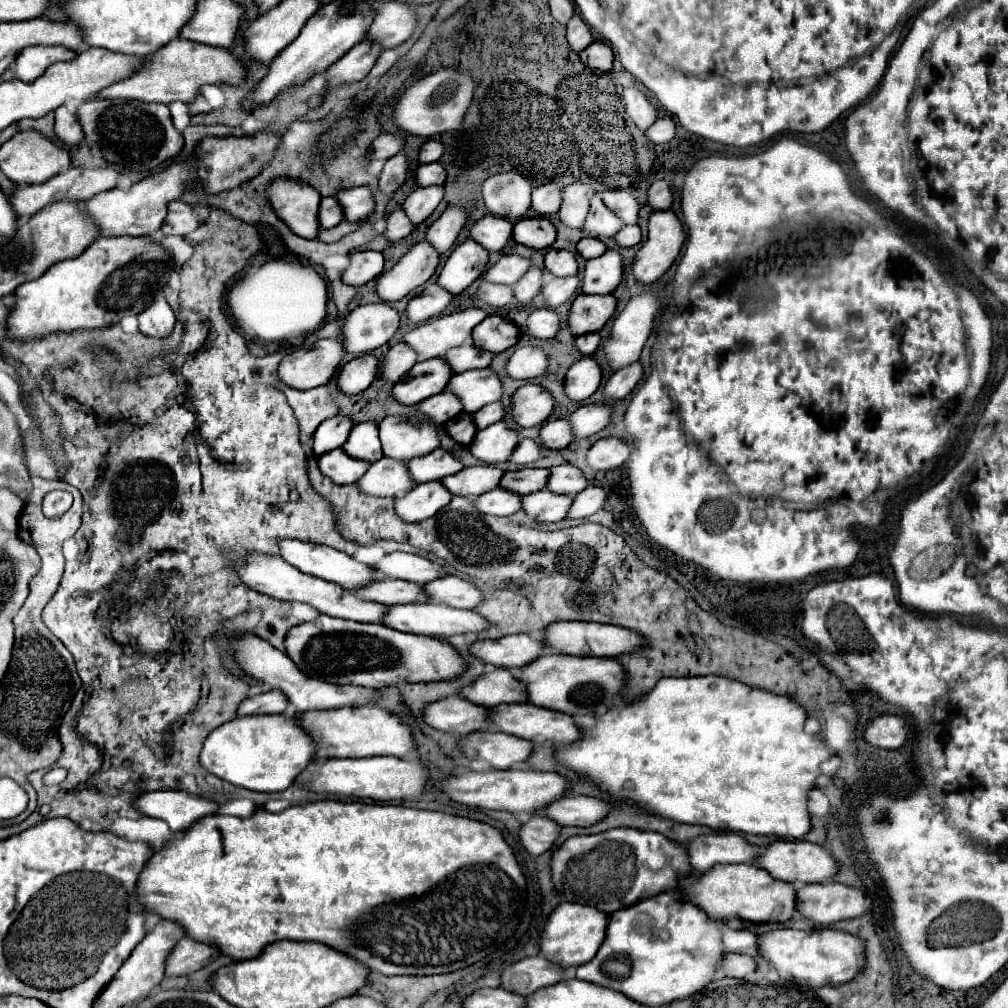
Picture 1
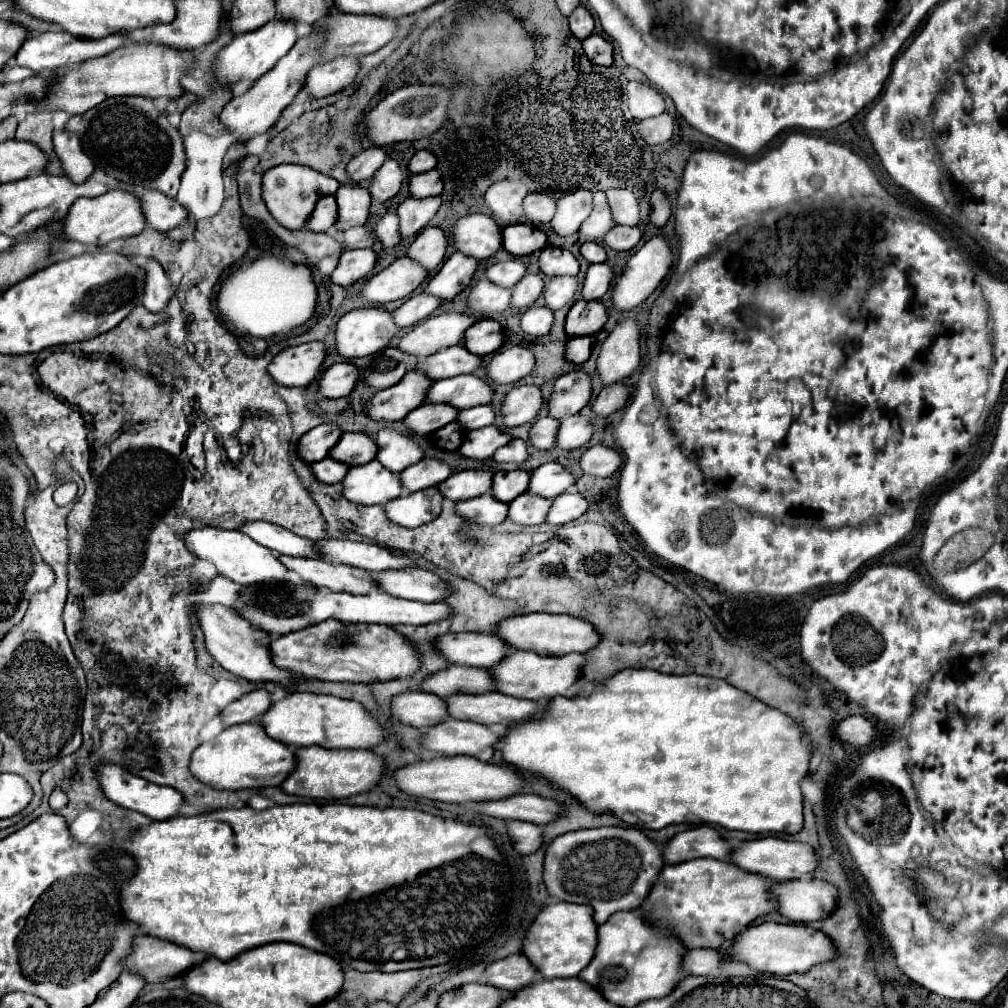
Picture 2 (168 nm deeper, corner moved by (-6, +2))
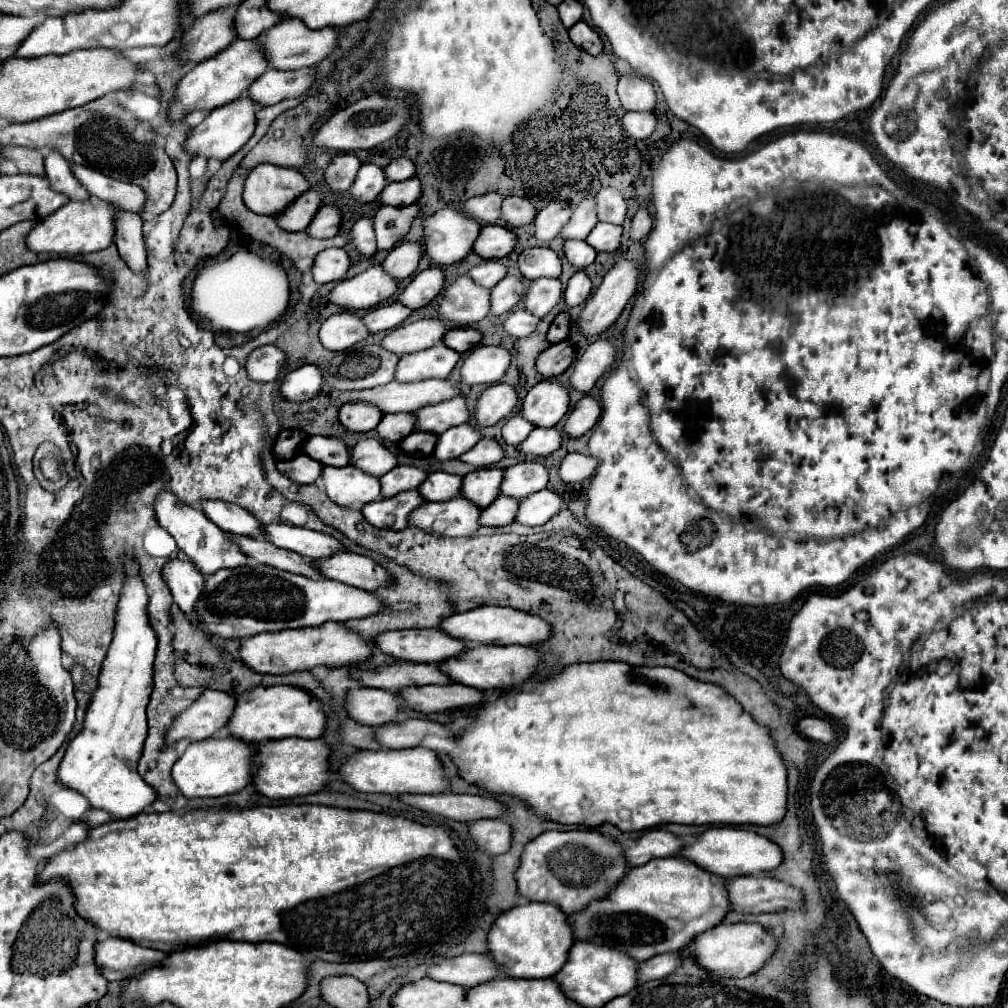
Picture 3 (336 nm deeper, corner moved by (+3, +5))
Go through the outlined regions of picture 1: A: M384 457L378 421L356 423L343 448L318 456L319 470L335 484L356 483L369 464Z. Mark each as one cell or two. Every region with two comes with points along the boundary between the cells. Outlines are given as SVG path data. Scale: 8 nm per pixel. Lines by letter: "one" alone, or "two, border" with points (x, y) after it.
A: two, border (343, 447), (349, 455), (357, 459), (366, 460), (369, 463)

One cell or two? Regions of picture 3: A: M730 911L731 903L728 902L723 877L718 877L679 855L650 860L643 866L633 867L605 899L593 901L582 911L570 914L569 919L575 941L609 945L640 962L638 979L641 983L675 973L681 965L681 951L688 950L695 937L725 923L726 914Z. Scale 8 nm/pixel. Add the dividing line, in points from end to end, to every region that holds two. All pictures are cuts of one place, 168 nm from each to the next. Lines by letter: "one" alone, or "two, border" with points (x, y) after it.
A: two, border (679, 953), (664, 952), (640, 962)

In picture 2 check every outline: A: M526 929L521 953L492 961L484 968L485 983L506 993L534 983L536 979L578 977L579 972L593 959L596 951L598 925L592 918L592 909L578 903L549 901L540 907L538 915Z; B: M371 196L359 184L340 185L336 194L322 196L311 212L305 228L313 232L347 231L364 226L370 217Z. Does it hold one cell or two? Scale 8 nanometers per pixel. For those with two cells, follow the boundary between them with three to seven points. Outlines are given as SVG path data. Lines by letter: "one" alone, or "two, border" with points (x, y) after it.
A: two, border (520, 953), (528, 960), (540, 977)
B: two, border (336, 194), (337, 213), (333, 228)

